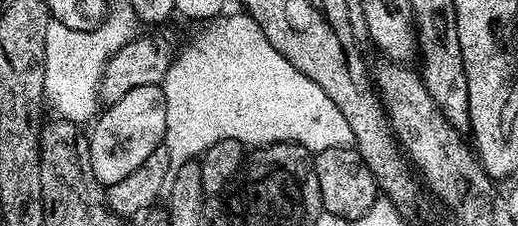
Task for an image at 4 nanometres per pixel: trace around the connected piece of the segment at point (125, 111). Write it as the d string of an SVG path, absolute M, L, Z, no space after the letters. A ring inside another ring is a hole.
M160 86L137 87L120 101L108 104L107 110L104 108L98 114L97 120L90 126L92 129L89 129L89 136L93 175L97 175L104 187L125 179L125 175L133 175L133 171L137 171L137 167L141 167L141 163L145 163L145 159L153 155L155 148L163 144L163 136L167 130L166 102Z

